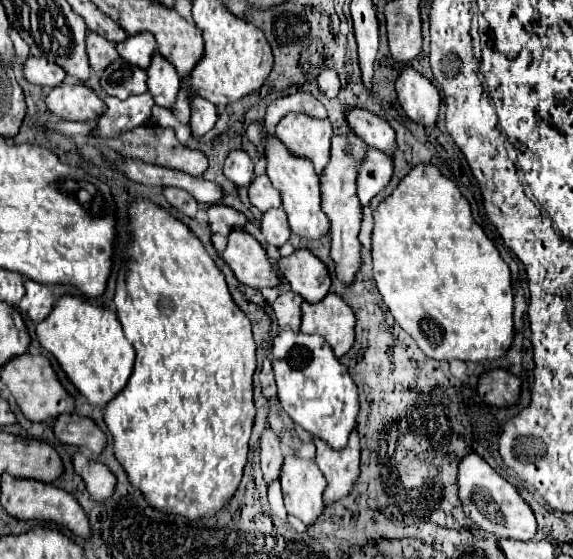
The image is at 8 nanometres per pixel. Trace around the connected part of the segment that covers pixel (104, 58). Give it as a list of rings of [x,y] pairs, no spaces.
[[[87,32],[87,56],[89,56],[89,64],[93,70],[103,70],[105,66],[109,66],[109,62],[117,60],[119,54],[117,54],[117,48],[111,40],[107,38],[101,38],[93,32]]]

